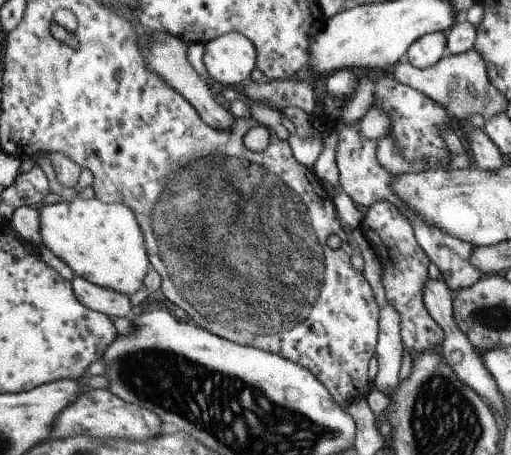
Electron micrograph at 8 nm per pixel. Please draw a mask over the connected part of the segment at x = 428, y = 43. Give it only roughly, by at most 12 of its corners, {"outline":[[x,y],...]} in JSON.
{"outline":[[425,32],[403,60],[420,70],[443,57],[446,36]]}

